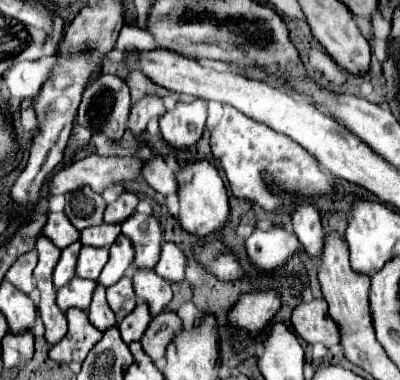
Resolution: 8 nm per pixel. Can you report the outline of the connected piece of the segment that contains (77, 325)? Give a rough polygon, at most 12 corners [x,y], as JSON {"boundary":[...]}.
{"boundary":[[66,312],[68,334],[50,348],[54,362],[84,362],[102,338],[86,312]]}

